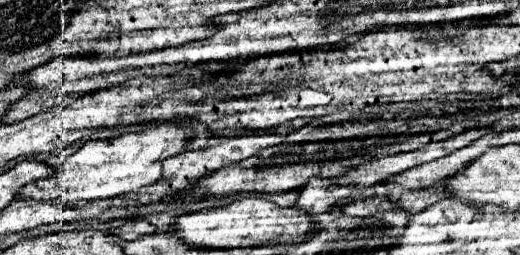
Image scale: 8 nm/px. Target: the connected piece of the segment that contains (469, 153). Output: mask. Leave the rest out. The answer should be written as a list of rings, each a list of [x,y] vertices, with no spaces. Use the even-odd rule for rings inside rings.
[[[480,141],[478,145],[468,145],[464,149],[458,149],[454,153],[450,153],[446,159],[436,159],[430,163],[424,163],[420,167],[414,167],[410,171],[404,171],[400,175],[396,175],[392,181],[398,181],[402,187],[406,189],[424,189],[424,187],[432,187],[438,181],[456,175],[468,161],[472,161],[480,151],[484,151],[488,145],[484,145],[486,141]]]

